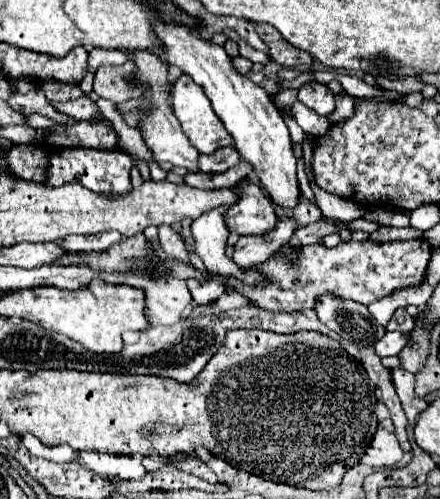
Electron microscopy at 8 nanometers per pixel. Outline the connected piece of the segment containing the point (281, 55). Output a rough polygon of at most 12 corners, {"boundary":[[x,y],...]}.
{"boundary":[[255,24],[269,46],[271,60],[285,68],[303,68],[313,62],[279,36],[271,24]]}

